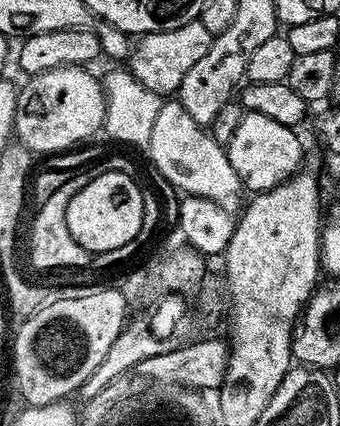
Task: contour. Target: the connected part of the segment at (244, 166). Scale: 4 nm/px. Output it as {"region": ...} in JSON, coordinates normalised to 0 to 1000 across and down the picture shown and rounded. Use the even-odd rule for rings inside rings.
{"region":[[[721,263],[694,296],[694,310],[679,315],[668,324],[671,331],[665,331],[676,392],[688,392],[709,437],[721,446],[741,444],[744,455],[771,453],[829,432],[871,406],[888,387],[888,380],[882,380],[882,322],[876,312],[868,300],[832,296],[829,289],[809,286],[806,279],[794,279],[774,268]]]}

